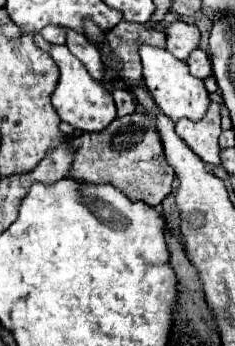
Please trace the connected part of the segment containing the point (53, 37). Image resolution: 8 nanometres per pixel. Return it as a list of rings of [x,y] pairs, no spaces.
[[[47,25],[40,31],[40,34],[49,43],[53,43],[55,45],[66,44],[65,30],[61,26]]]

